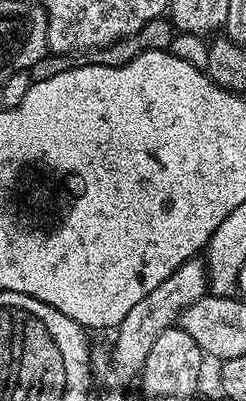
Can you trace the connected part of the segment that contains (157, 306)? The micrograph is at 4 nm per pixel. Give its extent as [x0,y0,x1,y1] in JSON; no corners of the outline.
[111,258,209,384]

